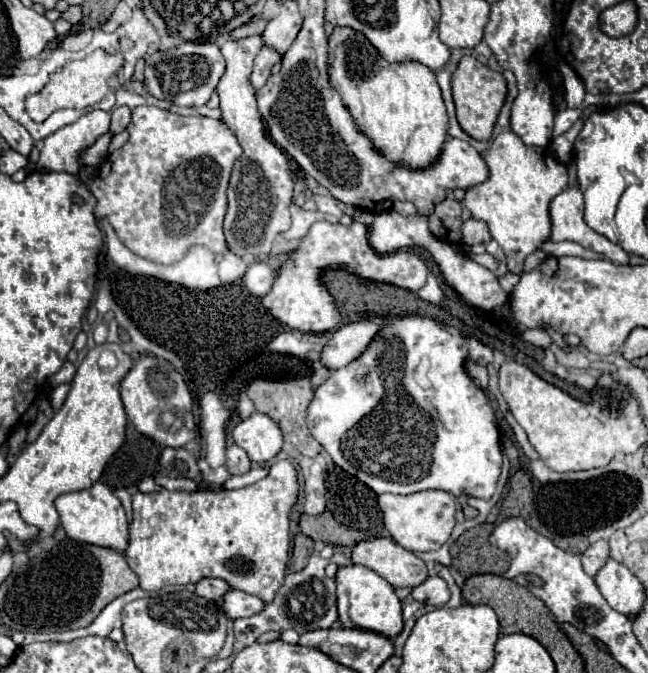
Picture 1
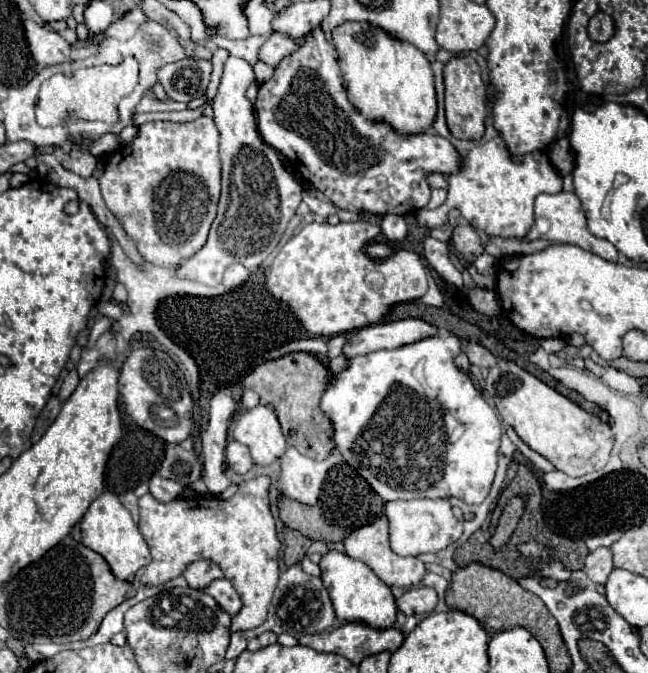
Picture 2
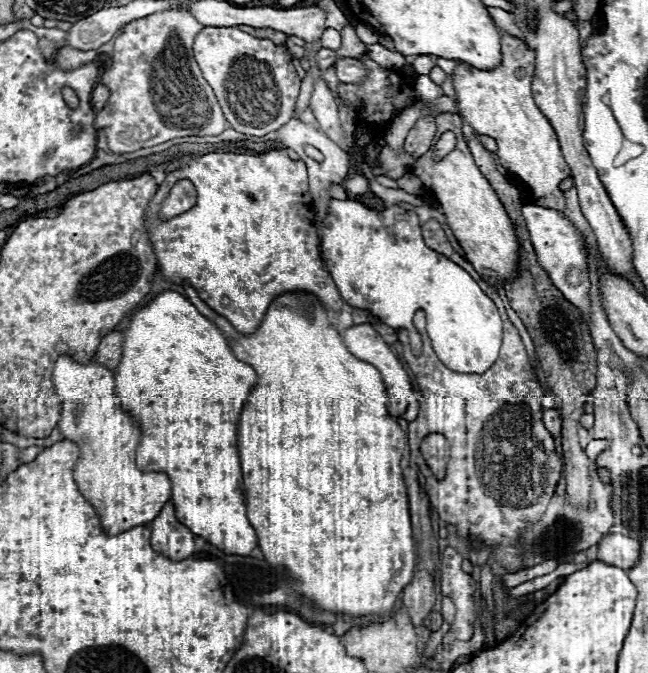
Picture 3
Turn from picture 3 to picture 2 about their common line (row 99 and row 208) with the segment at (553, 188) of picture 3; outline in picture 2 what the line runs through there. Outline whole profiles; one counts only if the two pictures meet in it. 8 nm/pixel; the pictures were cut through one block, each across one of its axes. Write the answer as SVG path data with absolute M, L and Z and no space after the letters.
M500 136L474 146L466 156L460 158L458 172L444 178L448 180L448 198L444 206L436 210L440 218L418 218L420 226L434 228L446 224L448 210L458 208L474 228L490 236L524 238L534 224L534 198L542 192L562 190L562 178L556 174L544 152L532 152L526 156L526 162L514 164Z

